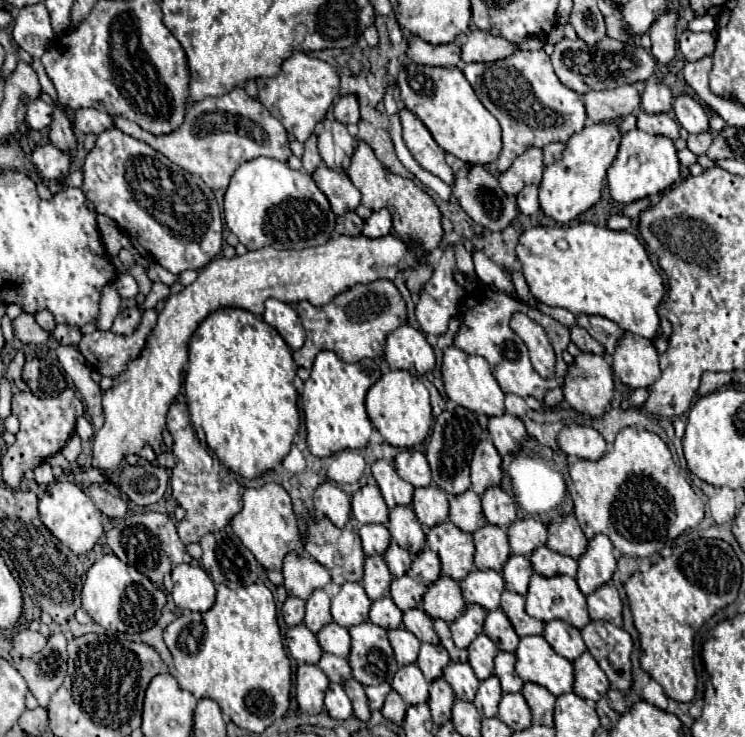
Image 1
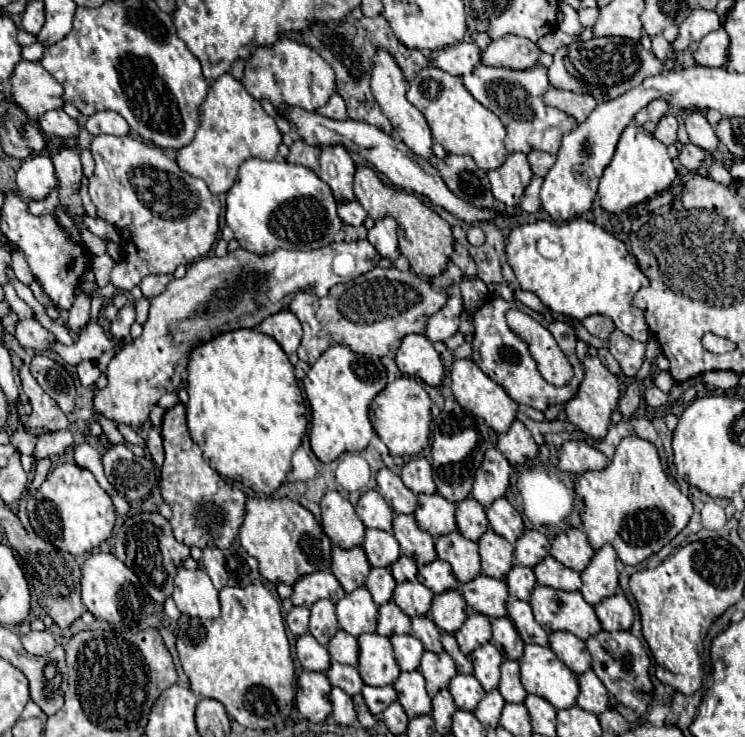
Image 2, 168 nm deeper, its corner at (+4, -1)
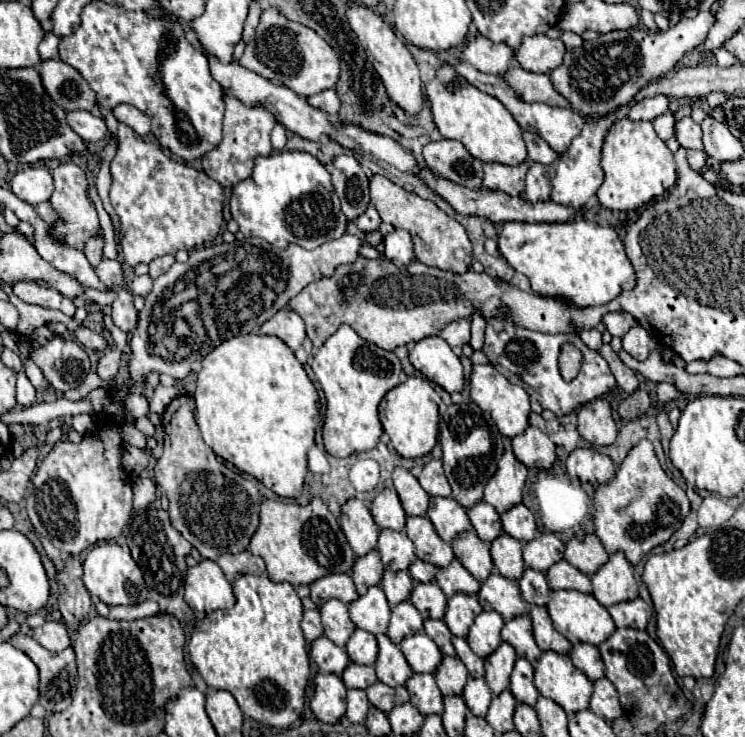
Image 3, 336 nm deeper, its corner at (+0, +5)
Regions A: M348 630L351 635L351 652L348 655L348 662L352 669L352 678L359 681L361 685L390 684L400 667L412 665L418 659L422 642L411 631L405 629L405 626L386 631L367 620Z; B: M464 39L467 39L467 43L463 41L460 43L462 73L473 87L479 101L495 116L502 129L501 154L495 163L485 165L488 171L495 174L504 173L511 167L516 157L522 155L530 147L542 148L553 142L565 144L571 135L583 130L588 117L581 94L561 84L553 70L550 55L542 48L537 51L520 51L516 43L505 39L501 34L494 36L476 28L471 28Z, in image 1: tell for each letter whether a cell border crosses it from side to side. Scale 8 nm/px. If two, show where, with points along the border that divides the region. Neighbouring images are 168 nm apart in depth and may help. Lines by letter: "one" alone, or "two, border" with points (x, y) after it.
A: two, border (388, 631), (386, 634), (393, 656), (400, 666)
B: two, border (518, 50), (506, 58), (493, 62), (472, 61), (463, 64)

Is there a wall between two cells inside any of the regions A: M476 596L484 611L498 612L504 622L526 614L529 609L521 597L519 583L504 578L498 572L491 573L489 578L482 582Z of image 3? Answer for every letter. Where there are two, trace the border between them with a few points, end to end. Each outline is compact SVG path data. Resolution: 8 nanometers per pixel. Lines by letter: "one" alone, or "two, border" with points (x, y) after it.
A: one

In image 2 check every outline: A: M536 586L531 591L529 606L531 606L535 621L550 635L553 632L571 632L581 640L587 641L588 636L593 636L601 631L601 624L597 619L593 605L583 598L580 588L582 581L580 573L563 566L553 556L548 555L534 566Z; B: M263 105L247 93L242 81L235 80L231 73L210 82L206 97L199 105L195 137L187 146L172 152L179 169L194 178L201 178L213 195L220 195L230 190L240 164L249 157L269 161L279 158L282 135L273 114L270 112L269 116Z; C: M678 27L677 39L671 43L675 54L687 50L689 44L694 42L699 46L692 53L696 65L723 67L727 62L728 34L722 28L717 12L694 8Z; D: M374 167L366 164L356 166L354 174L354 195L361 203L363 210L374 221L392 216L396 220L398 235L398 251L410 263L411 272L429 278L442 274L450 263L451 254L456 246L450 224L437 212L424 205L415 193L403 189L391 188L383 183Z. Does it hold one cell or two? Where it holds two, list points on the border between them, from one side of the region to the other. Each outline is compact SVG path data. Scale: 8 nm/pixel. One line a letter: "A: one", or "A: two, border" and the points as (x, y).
A: two, border (536, 583), (550, 585), (567, 591), (579, 591)
B: one
C: two, border (721, 28), (709, 31), (697, 43)
D: one

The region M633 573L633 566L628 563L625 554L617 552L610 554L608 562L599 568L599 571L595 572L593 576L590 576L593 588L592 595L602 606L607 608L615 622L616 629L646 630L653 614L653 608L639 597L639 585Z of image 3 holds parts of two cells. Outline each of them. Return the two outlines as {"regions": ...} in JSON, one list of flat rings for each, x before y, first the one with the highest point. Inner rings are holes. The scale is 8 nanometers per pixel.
{"regions":[[[623,552,610,554,608,562,590,576,592,595,605,608,628,600,636,600,640,590,633,573,633,566,628,563]],[[640,597,636,600,628,600,607,607,611,618,613,618,616,629,632,628,634,630,646,630,649,619,653,614,653,608,646,604]]]}

